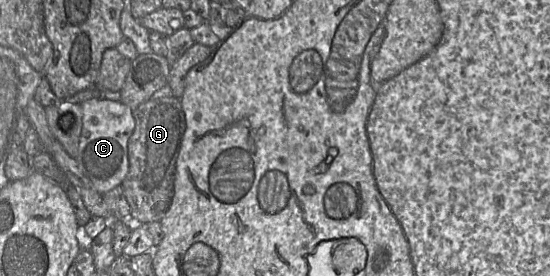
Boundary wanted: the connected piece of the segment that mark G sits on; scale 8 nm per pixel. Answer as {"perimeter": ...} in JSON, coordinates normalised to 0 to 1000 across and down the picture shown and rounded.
{"perimeter":[[[307,348],[273,355],[240,399],[245,464],[233,507],[233,627],[222,656],[244,812],[291,804],[316,707],[320,583],[333,504],[338,435],[327,359]]]}

